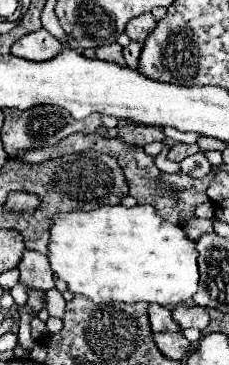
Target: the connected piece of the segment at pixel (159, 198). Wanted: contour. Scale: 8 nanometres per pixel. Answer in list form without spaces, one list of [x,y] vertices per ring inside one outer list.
[[[71,135],[67,139],[63,139],[59,145],[53,145],[53,147],[43,147],[43,149],[33,149],[33,151],[27,151],[27,153],[19,153],[17,157],[25,163],[39,163],[39,161],[47,161],[47,159],[53,159],[53,157],[61,157],[61,155],[69,155],[69,153],[79,153],[79,151],[99,151],[99,153],[107,153],[107,155],[113,155],[119,163],[119,167],[123,169],[123,175],[127,179],[127,185],[129,185],[129,195],[133,195],[137,199],[139,205],[153,205],[157,209],[157,213],[171,221],[171,223],[179,223],[179,225],[187,225],[189,219],[195,219],[195,209],[201,205],[201,203],[207,203],[209,197],[207,197],[207,187],[209,187],[209,175],[201,177],[201,179],[195,179],[183,171],[175,173],[175,175],[167,175],[163,171],[159,171],[155,167],[155,157],[153,155],[147,155],[143,147],[135,147],[135,145],[129,145],[129,143],[123,143],[119,139],[103,139],[103,137],[97,137],[97,135]]]

